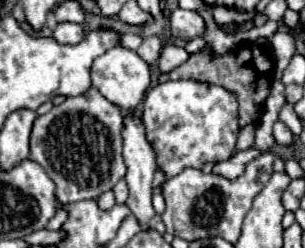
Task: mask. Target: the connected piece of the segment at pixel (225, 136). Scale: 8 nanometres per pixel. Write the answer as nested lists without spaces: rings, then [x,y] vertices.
[[[168,81],[152,87],[142,103],[142,121],[146,125],[146,137],[156,151],[158,167],[166,177],[178,175],[184,167],[202,167],[204,163],[226,161],[232,155],[240,127],[238,127],[238,101],[234,93],[228,93],[220,85],[208,85],[200,81]]]

